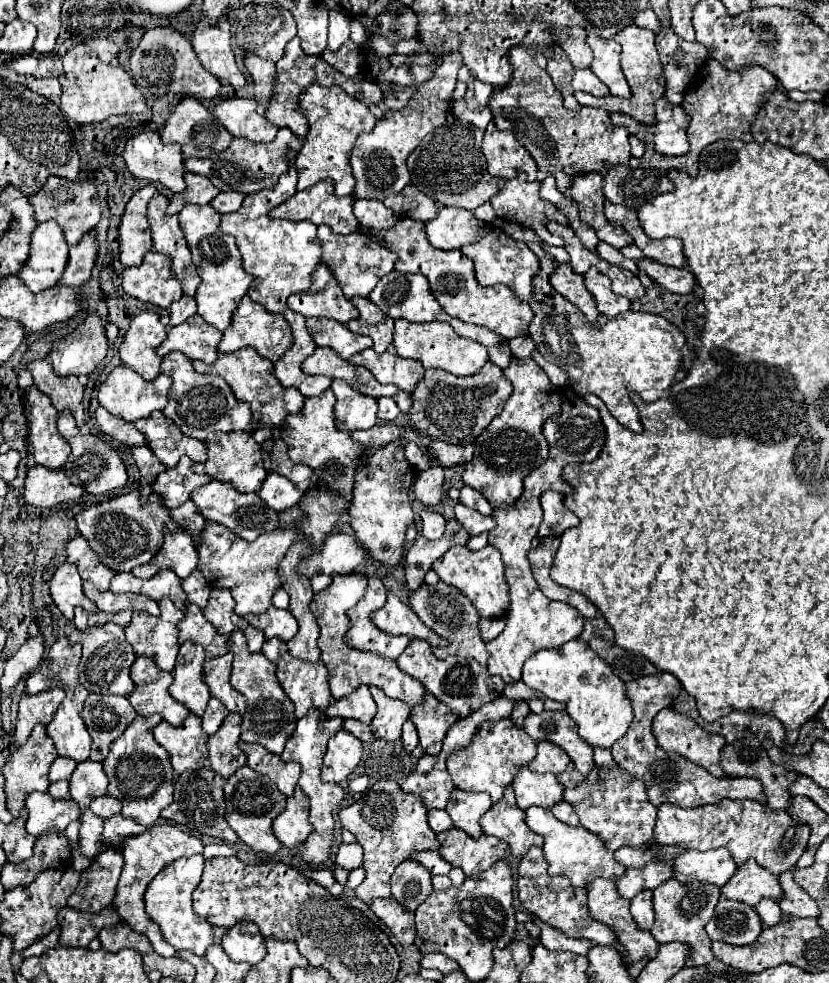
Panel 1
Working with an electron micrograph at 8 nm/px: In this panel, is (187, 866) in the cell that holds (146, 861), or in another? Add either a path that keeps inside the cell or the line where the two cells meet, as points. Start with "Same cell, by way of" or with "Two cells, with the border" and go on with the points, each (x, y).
Two cells, with the border (150, 917), (148, 917), (145, 910), (144, 895), (147, 888), (150, 887), (152, 879), (155, 879), (162, 869), (175, 863), (178, 859), (202, 854)

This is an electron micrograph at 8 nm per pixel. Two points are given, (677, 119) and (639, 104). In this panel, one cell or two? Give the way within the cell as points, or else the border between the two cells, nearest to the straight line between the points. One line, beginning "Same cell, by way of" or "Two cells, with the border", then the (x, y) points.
Two cells, with the border (610, 114), (625, 113), (638, 121), (638, 123), (654, 125), (657, 121), (655, 102), (664, 96)

